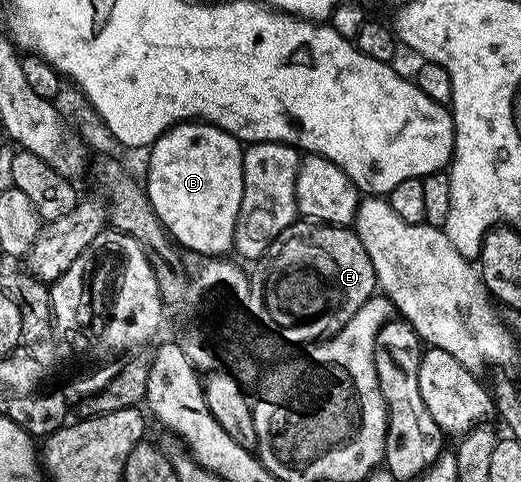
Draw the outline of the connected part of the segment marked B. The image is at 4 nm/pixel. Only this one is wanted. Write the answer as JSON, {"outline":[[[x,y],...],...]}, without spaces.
{"outline":[[[184,122],[175,125],[150,145],[145,187],[157,218],[167,227],[167,233],[180,249],[199,252],[203,256],[223,256],[235,243],[237,214],[241,210],[243,193],[243,148],[240,141],[206,122]]]}

